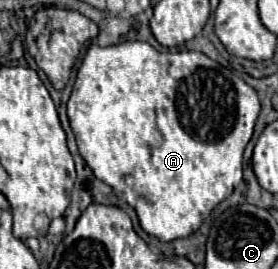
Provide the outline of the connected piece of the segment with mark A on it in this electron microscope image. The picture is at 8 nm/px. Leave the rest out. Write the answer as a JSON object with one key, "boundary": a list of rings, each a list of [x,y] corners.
{"boundary":[[[140,40],[120,42],[120,44],[114,44],[114,46],[92,44],[88,48],[84,60],[82,60],[82,66],[80,66],[78,74],[76,74],[76,84],[74,84],[72,96],[68,100],[68,120],[70,120],[70,126],[76,134],[76,142],[78,142],[78,150],[82,154],[82,158],[86,160],[86,164],[90,166],[90,170],[94,172],[94,176],[98,180],[112,186],[116,196],[126,200],[136,210],[136,214],[140,218],[140,226],[144,228],[144,232],[148,232],[150,236],[156,236],[162,242],[170,242],[170,240],[176,240],[176,238],[186,238],[194,230],[198,230],[200,224],[204,222],[204,218],[208,218],[210,212],[224,198],[228,198],[232,194],[232,190],[243,181],[244,148],[252,138],[258,112],[260,112],[260,100],[258,100],[256,90],[252,86],[248,86],[242,78],[232,74],[228,68],[210,60],[206,54],[192,52],[192,50],[160,52],[160,50],[152,48],[148,42],[140,42]]]}

